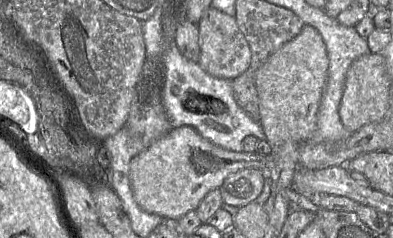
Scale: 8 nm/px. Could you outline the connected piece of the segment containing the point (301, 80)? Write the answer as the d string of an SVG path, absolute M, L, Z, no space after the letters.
M304 25L301 32L273 53L258 69L256 74L256 89L259 99L261 125L266 135L266 141L272 147L280 147L288 141L310 141L317 128L317 113L320 101L327 83L329 58L325 43L319 32Z

